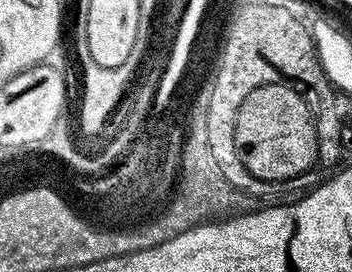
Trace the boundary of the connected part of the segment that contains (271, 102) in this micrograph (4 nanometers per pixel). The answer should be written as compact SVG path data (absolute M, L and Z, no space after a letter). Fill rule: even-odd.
M282 81L255 87L246 92L242 105L237 110L234 127L237 155L244 167L260 180L286 183L286 180L300 176L319 160L313 110L311 113L305 99L292 88L291 84Z

